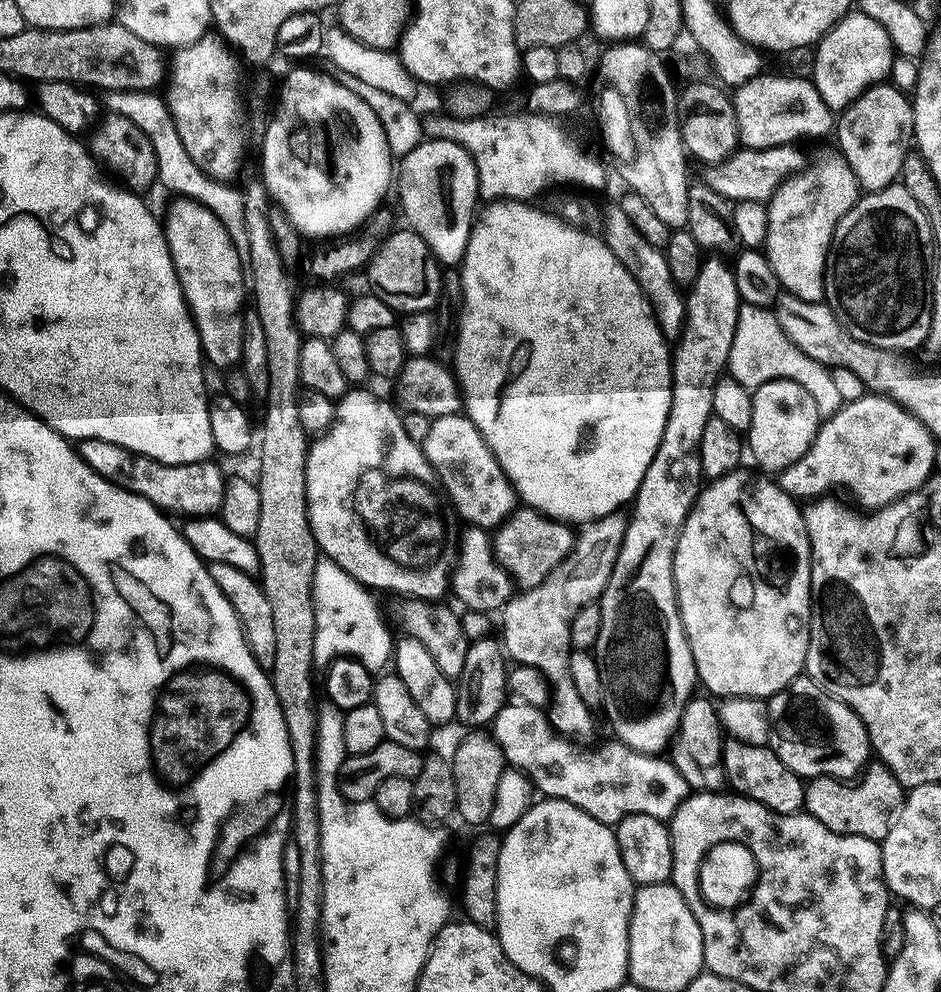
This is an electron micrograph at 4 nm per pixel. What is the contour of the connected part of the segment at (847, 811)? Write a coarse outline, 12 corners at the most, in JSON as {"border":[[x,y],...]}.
{"border":[[872,762],[857,782],[814,776],[803,811],[883,842],[906,789]]}

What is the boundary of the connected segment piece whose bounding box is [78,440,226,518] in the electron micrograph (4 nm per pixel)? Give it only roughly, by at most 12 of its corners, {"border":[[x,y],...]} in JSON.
{"border":[[79,441],[99,476],[165,513],[220,511],[226,475],[209,458],[167,464]]}

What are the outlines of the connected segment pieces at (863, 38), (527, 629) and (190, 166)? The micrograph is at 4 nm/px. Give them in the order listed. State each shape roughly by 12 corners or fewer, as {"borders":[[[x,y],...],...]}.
{"borders":[[[849,11],[815,45],[810,79],[833,110],[892,72],[891,38]],[[623,511],[588,521],[569,556],[502,609],[507,659],[536,668],[561,736],[590,739],[570,678],[570,626],[599,601]],[[113,95],[158,160],[157,181],[206,206],[250,270],[243,193],[190,158],[167,101]]]}

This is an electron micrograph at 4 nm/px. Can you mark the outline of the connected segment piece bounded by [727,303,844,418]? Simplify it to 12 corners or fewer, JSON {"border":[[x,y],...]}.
{"border":[[741,305],[727,371],[751,392],[798,382],[822,418],[844,403],[768,308]]}

